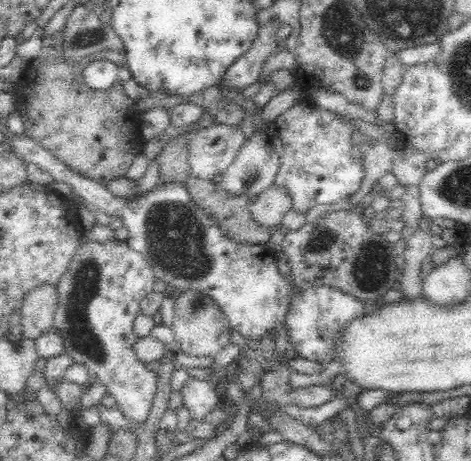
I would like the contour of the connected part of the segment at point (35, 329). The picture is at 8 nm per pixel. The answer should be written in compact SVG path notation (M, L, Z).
M41 284L23 296L20 323L23 338L37 338L53 327L53 314L57 308L57 289Z

